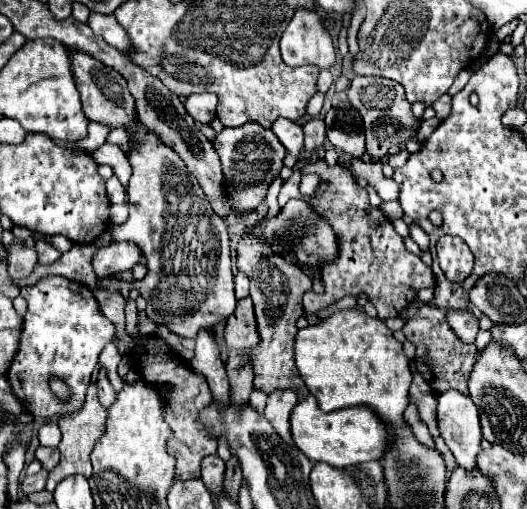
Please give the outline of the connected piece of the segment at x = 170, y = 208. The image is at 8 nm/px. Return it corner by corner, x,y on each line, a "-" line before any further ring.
139,119
125,127
129,133
131,149
127,153
129,163
133,167
133,175
127,185
127,199
129,199
129,217
121,225
111,225
111,241
123,241
129,237
147,259
147,277
139,283
135,281
133,287
141,291
147,299
147,315
157,321
159,325
169,327
171,333
179,337
195,337
201,327
215,327
217,323
225,321
235,311
235,293
233,293
233,271
231,271
231,247
225,221
209,207
201,185
193,175
187,171
183,159
175,153
173,147
165,145
161,137
149,131

